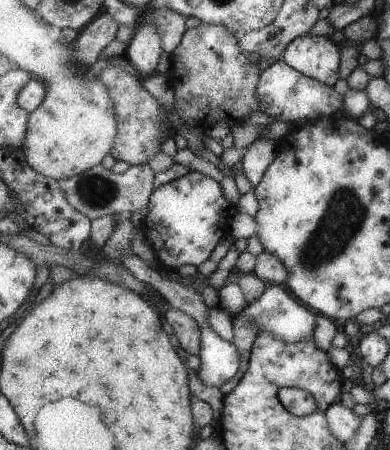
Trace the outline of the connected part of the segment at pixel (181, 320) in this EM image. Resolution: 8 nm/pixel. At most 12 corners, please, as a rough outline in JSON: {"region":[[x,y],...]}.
{"region":[[166,312],[186,353],[199,357],[203,329],[189,313]]}

